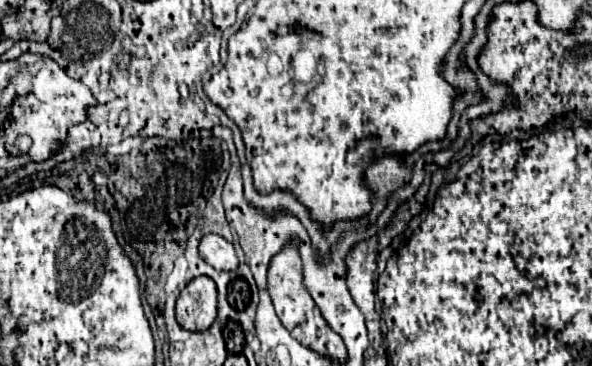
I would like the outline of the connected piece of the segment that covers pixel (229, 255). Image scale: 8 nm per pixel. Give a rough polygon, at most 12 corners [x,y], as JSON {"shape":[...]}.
{"shape":[[218,234],[200,240],[200,256],[216,270],[238,268],[234,246]]}

